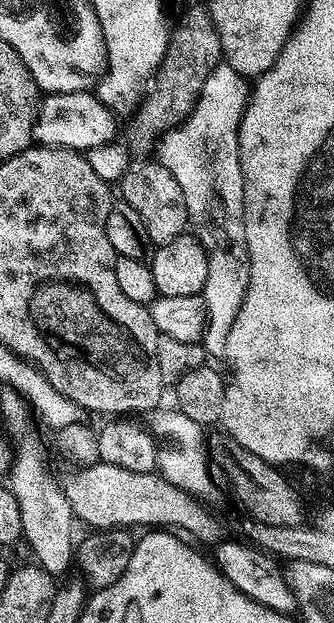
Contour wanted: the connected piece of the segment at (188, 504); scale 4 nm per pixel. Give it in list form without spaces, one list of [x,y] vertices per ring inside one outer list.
[[[101,461],[73,471],[62,478],[64,495],[70,502],[73,515],[92,526],[88,528],[93,531],[148,526],[144,528],[171,528],[183,532],[197,543],[217,541],[215,518],[199,506],[202,504],[195,497],[170,484],[159,473],[130,472],[130,468],[118,468]]]

